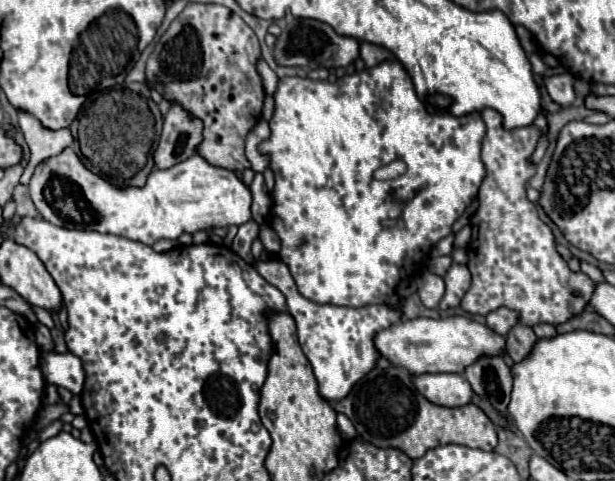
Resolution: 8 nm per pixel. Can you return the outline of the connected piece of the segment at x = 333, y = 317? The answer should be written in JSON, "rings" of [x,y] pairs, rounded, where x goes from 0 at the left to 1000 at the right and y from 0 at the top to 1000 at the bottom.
{"rings":[[[444,532],[437,541],[415,541],[411,553],[434,586],[454,599],[460,615],[467,620],[467,644],[483,674],[483,703],[493,723],[493,736],[509,761],[509,773],[519,798],[519,819],[535,836],[558,832],[571,815],[571,807],[613,761],[613,748],[620,744],[620,736],[610,719],[610,699],[620,686],[652,669],[652,640],[642,640],[629,628],[600,632],[587,640],[525,636],[493,620],[483,607],[480,582],[457,536]]]}

